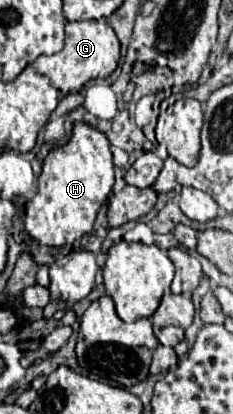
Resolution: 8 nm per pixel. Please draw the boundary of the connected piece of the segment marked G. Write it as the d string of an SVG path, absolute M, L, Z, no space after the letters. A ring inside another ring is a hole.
M108 18L87 20L87 22L67 22L65 26L65 46L53 56L39 56L33 68L47 76L51 84L63 94L79 92L93 78L107 78L119 64L119 40L109 26Z

